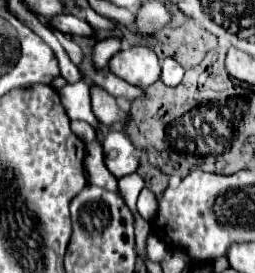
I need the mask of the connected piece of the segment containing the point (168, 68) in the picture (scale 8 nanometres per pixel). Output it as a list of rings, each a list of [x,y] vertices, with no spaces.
[[[165,59],[163,61],[163,71],[161,71],[161,81],[167,85],[167,87],[175,87],[179,85],[183,79],[183,67],[175,61],[175,59]]]

